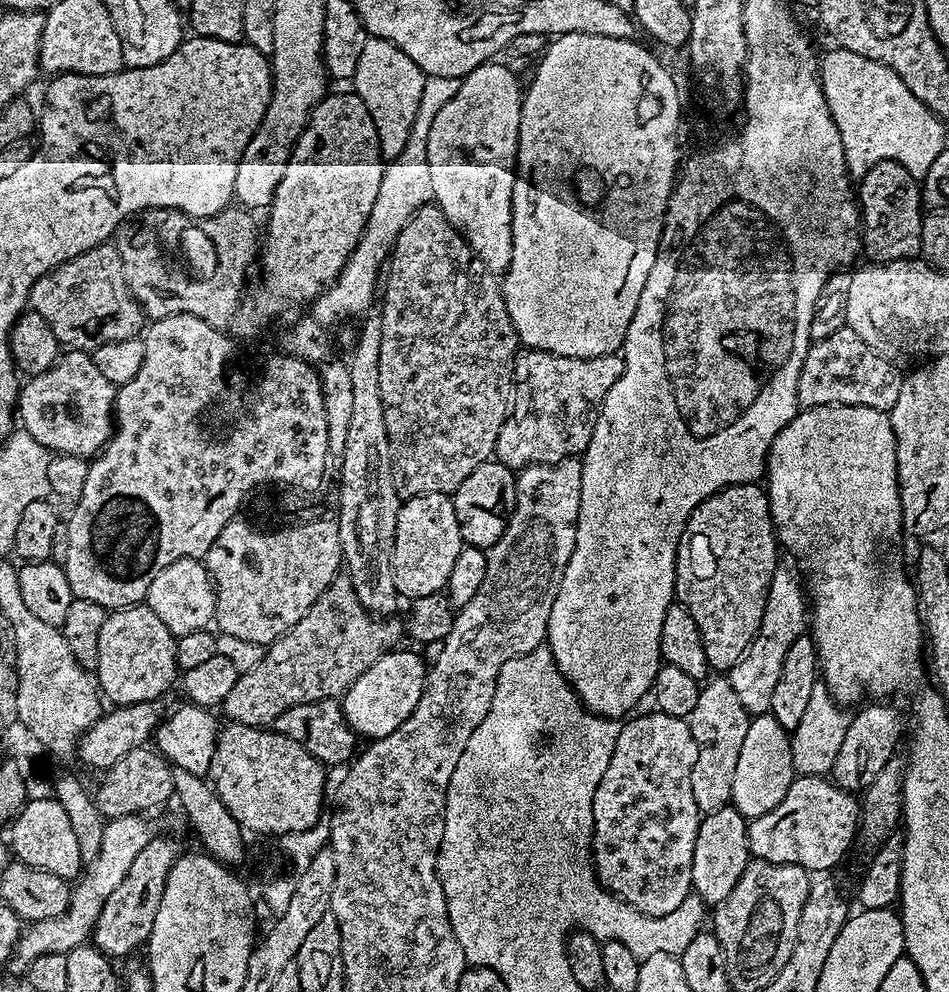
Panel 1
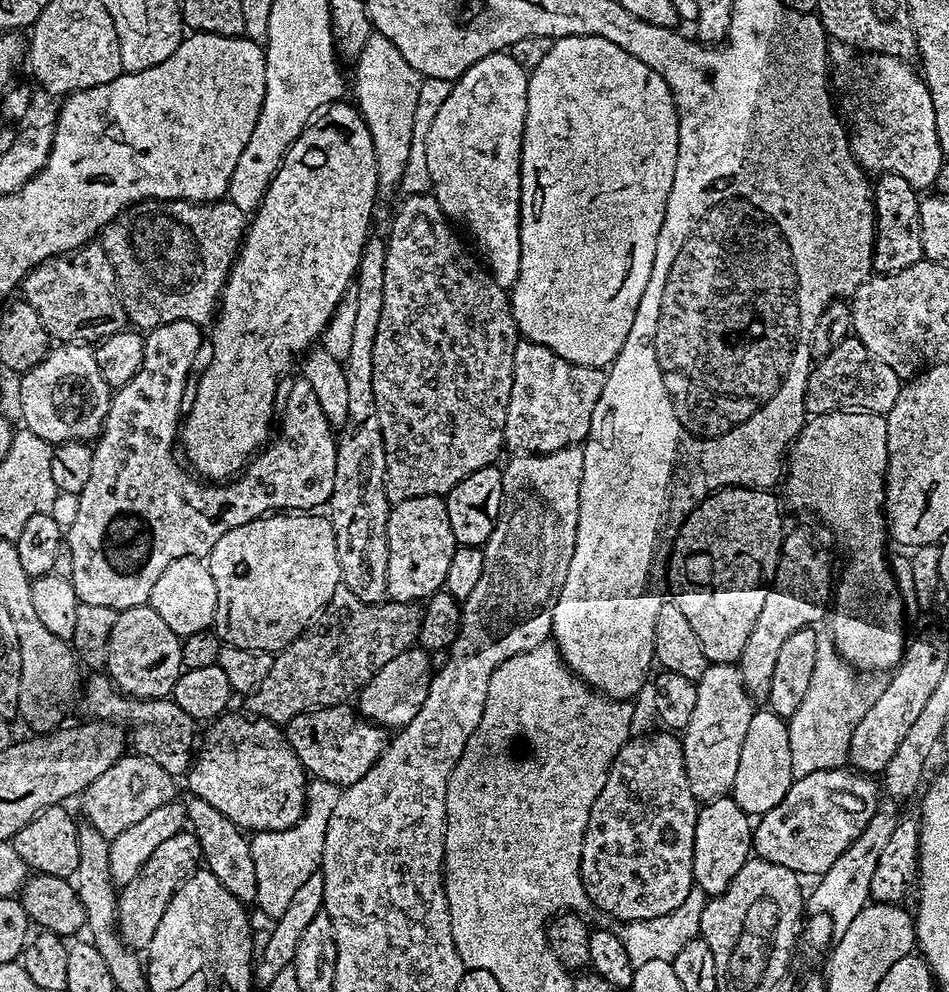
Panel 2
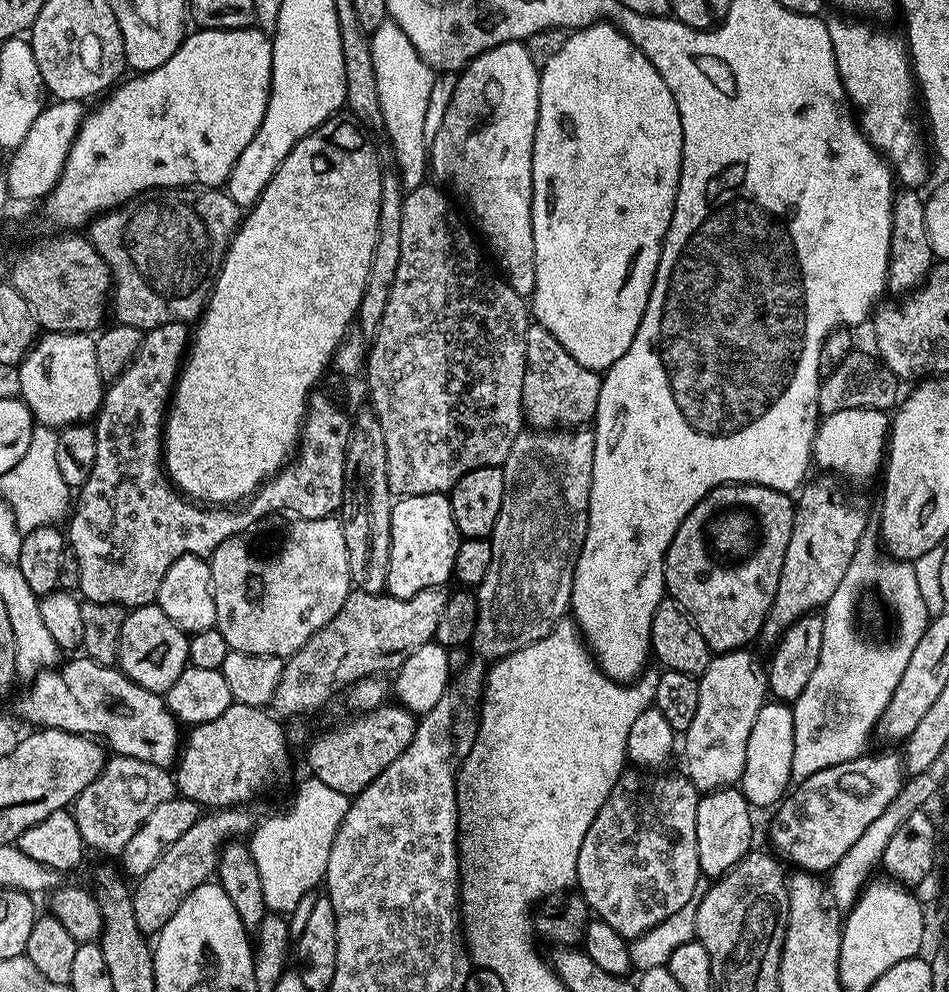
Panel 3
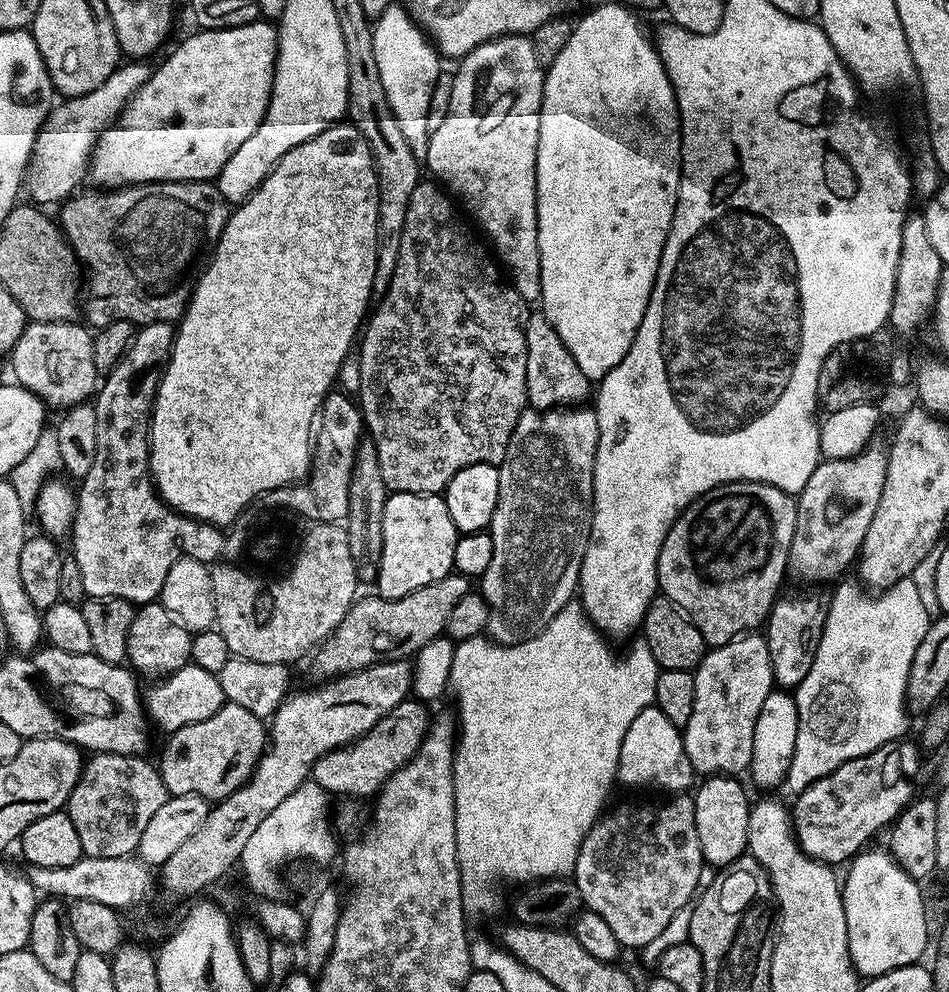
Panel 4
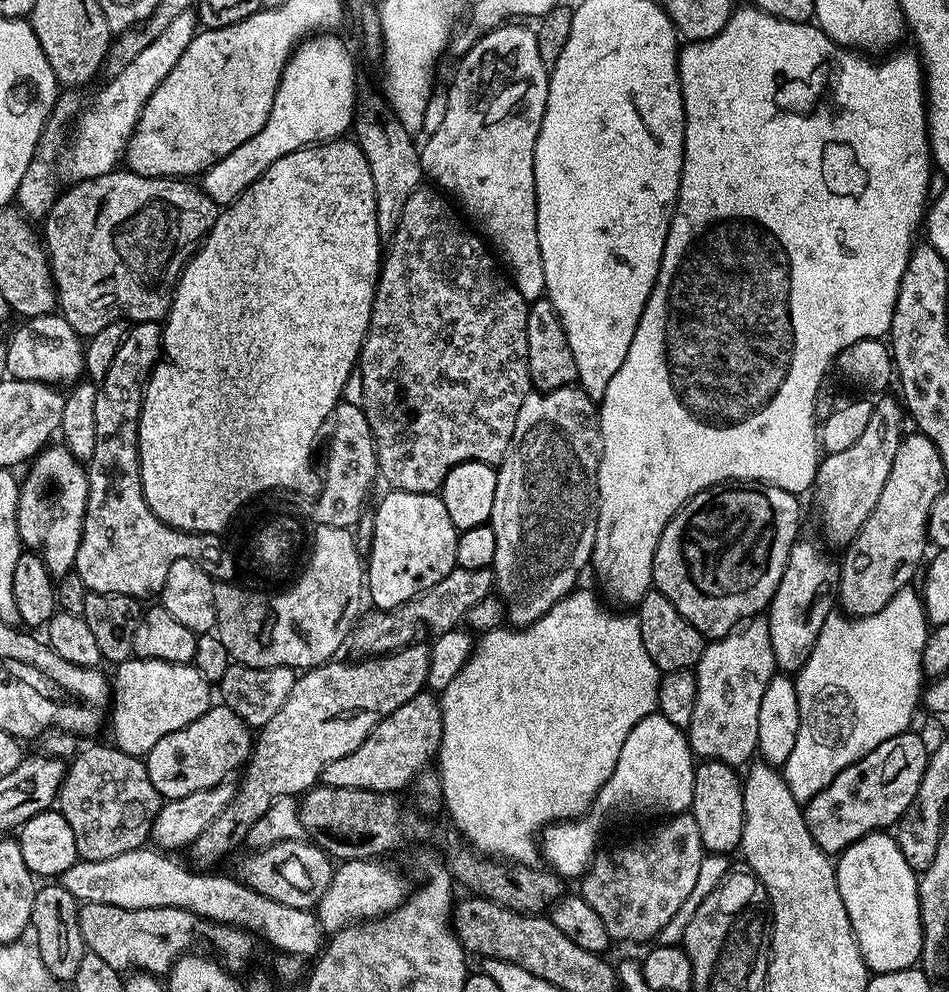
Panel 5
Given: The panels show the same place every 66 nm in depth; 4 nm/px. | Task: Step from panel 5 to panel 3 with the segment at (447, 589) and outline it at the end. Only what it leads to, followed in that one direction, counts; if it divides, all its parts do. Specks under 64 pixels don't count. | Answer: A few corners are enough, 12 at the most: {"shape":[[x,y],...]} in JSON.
{"shape":[[349,592],[270,708],[324,708],[434,640],[449,593]]}

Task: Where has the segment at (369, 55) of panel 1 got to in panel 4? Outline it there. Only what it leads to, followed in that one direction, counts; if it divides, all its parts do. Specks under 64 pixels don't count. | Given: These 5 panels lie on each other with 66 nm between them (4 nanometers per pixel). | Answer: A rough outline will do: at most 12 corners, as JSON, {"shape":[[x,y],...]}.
{"shape":[[396,2],[374,58],[411,152],[425,159],[439,53]]}

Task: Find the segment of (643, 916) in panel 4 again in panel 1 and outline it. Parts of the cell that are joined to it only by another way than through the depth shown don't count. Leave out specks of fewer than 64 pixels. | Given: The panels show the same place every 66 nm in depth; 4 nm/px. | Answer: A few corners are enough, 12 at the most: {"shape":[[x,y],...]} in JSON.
{"shape":[[633,715],[594,790],[597,880],[643,916],[692,892],[700,757]]}

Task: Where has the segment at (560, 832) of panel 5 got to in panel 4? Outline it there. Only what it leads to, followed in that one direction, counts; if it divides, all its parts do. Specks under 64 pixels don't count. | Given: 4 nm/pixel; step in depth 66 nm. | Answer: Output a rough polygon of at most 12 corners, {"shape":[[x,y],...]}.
{"shape":[[653,706],[630,722],[616,778],[684,794],[684,733]]}

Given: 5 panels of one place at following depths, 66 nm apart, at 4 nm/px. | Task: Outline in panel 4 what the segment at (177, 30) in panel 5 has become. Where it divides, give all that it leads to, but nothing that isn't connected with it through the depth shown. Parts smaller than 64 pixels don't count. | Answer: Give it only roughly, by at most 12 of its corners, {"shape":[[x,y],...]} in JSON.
{"shape":[[121,63],[49,112],[26,160],[33,205],[59,205],[148,81]]}

